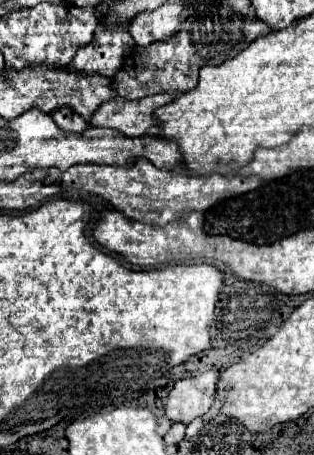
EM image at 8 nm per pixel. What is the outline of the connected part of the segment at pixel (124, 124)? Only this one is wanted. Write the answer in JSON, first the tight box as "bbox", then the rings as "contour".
{"bbox":[89,93,175,137],"contour":[[[159,93],[159,95],[143,97],[137,101],[129,101],[123,97],[111,97],[95,109],[89,123],[93,127],[117,129],[127,137],[143,137],[151,133],[151,129],[155,127],[153,111],[161,105],[171,103],[173,97],[175,97],[173,93]]]}

